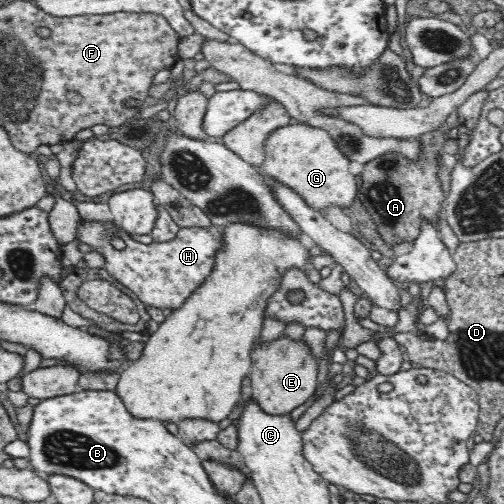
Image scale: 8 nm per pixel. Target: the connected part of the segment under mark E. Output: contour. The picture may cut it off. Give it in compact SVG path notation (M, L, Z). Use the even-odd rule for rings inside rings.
M284 334L271 341L260 341L250 348L252 368L249 372L252 397L268 414L286 414L307 400L316 390L319 363L301 336L293 339Z

